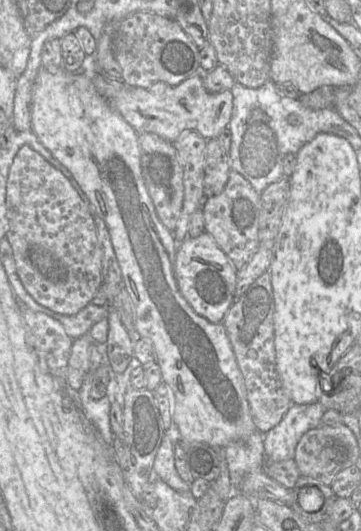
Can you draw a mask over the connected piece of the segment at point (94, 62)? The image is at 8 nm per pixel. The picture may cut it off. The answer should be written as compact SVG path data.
M104 31L101 37L96 41L96 50L93 57L89 57L85 66L76 72L69 72L65 68L60 68L56 73L50 73L44 67L38 71L32 89L31 100L31 130L36 134L39 141L51 152L51 154L63 164L73 175L84 193L87 195L90 202L94 205L96 214L99 215L105 222L112 242L112 246L118 260L118 264L122 274L123 287L127 290L135 313L135 337L142 337L151 342L155 350L155 361L158 363L162 381L164 381L173 393L172 405L172 422L177 426L180 433L180 441L185 443L203 442L215 448L222 448L226 445L244 440L249 437L254 431L258 431L250 413L250 407L246 397L246 389L243 376L237 365L235 355L227 336L225 327L222 323L212 323L203 316L197 314L186 299L179 291L175 274L175 257L178 242L175 240L173 233L167 229L157 217L153 201L149 196L148 190L144 183L141 170L140 148L138 143L138 133L135 129L121 116L121 114L110 106L108 101L101 97L93 83L92 77L96 72L103 72L110 57L114 57L112 51L113 31Z

